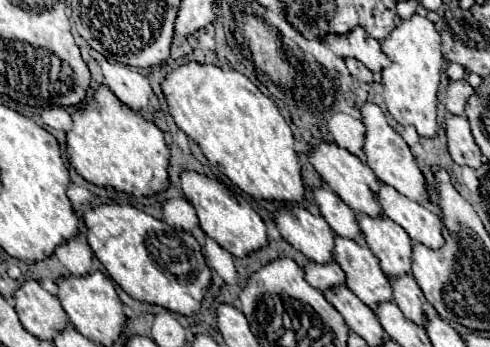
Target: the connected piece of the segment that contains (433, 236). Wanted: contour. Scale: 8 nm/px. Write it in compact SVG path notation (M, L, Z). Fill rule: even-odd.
M390 185L380 187L378 201L384 209L384 215L398 223L410 235L412 241L418 241L430 249L440 249L444 245L444 223L436 213L428 211L406 195L400 195Z

